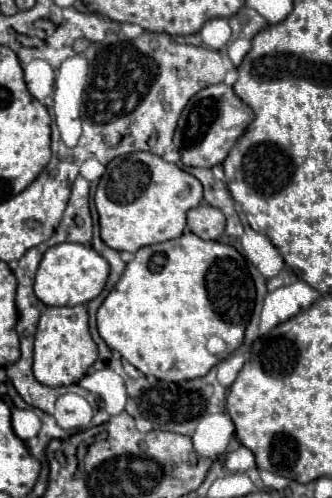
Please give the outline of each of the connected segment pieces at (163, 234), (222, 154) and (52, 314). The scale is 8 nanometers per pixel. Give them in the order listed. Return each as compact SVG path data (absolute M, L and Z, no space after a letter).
M153 153L121 155L107 163L107 171L99 179L95 191L101 239L115 251L131 253L145 245L175 239L185 229L185 213L201 201L201 183L175 163L167 163Z
M219 83L219 85L211 85L211 87L205 87L201 89L199 93L195 93L189 103L185 105L183 113L181 113L181 119L179 119L179 125L177 125L177 131L175 131L175 137L173 137L173 143L175 147L179 149L181 153L181 161L183 165L187 167L215 167L219 163L223 163L223 159L227 157L229 149L235 145L235 141L241 137L243 133L243 127L233 127L233 129L223 129L217 121L219 117L219 103L221 101L227 101L229 105L237 107L237 109L243 109L247 115L251 115L251 109L245 107L241 103L241 99L233 93L231 87L227 87L225 83Z
M85 305L75 307L45 307L35 333L33 373L43 385L73 385L97 359L97 345L89 335Z

